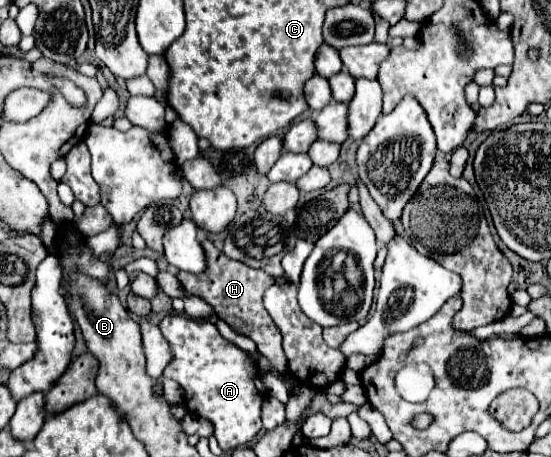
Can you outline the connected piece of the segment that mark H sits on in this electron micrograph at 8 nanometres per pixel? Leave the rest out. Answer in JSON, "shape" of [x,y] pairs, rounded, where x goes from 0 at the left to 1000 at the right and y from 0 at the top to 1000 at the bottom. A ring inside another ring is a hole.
{"shape":[[[368,525],[365,538],[372,547],[376,586],[365,600],[325,595],[321,608],[325,608],[328,626],[343,643],[354,643],[354,648],[368,652],[376,665],[383,665],[390,674],[390,687],[401,700],[408,700],[419,718],[426,718],[434,731],[445,731],[456,744],[463,744],[470,775],[481,779],[503,814],[517,818],[521,814],[521,783],[517,783],[514,761],[510,761],[510,726],[503,722],[499,705],[492,700],[492,691],[485,687],[485,678],[477,674],[477,661],[474,661],[477,639],[499,617],[499,608],[481,600],[477,591],[459,591],[459,586],[445,582],[441,573],[408,565],[408,556],[397,551],[383,534],[383,525]]]}

